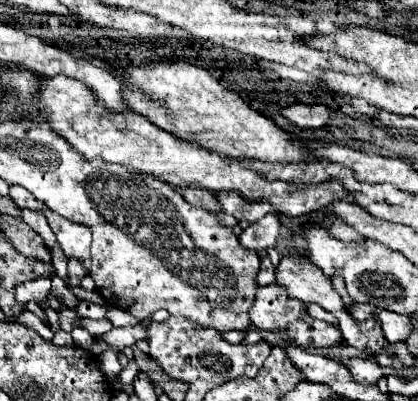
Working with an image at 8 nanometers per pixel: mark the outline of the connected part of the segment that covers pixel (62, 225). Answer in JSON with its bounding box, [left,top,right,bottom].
[43,209,91,271]

